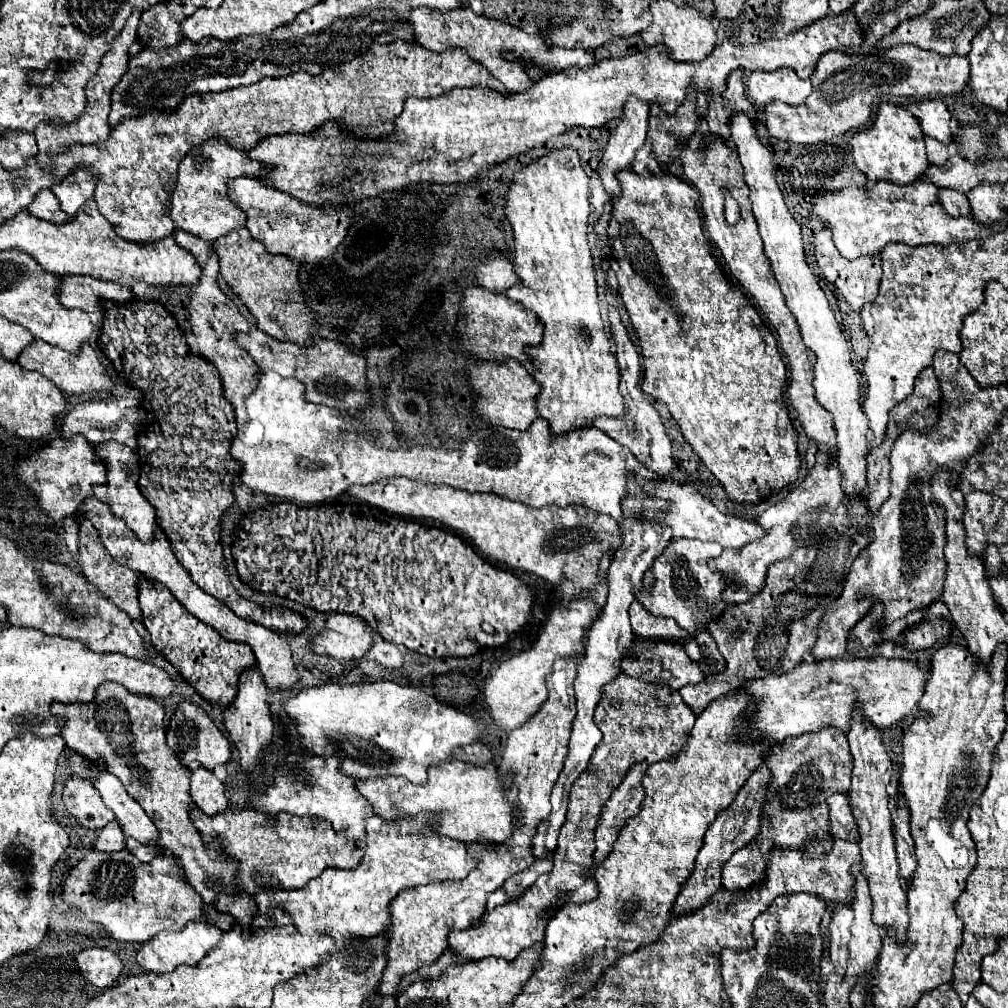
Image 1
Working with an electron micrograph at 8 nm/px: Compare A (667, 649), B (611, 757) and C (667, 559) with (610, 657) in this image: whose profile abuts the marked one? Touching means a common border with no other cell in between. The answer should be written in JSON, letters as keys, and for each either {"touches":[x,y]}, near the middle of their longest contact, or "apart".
{"A":{"touches":[625,653]},"B":{"touches":[588,761]},"C":{"touches":[660,554]}}

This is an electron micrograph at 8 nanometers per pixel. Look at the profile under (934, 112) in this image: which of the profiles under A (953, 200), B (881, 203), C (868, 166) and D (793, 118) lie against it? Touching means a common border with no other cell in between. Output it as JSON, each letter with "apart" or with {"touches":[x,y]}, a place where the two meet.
{"A":"apart","B":"apart","C":{"touches":[916,117]},"D":{"touches":[930,98]}}

